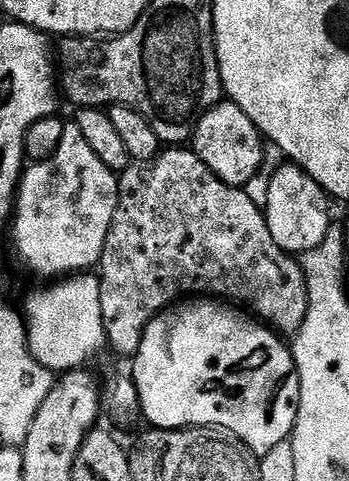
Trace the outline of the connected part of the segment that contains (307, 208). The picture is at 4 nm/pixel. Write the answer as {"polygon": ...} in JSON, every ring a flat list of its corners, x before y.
{"polygon":[[284,162,271,173,269,182,269,194,265,205,265,215,269,222,269,234,273,234,273,242,281,246,283,252,292,254,302,254,321,246,321,242,327,237,327,231,332,228,331,204,332,201,327,195,327,191,322,188,305,170,301,170,296,164]]}

